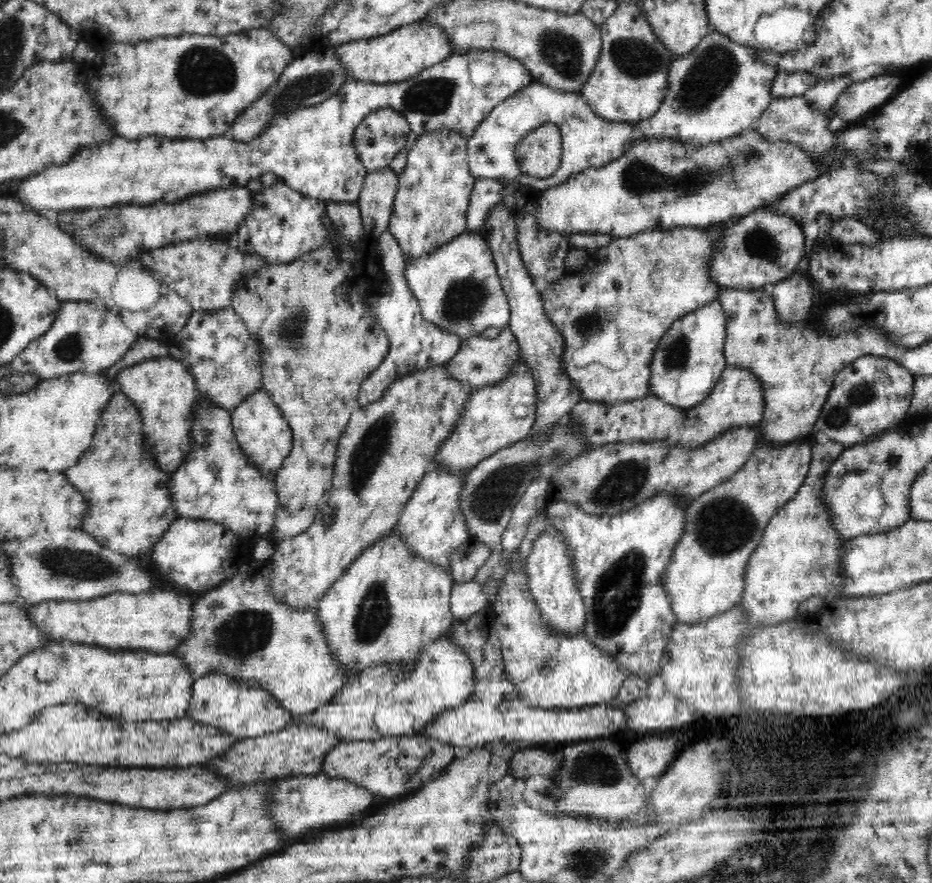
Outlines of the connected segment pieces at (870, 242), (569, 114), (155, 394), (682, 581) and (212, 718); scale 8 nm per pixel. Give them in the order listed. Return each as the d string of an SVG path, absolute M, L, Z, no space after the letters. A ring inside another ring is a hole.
M842 219L833 224L831 235L834 240L844 246L862 245L864 247L875 247L879 245L884 236L872 226L856 221L856 219Z
M533 82L528 88L520 90L516 96L498 104L480 123L476 132L467 140L467 154L470 171L476 179L509 178L517 180L538 191L548 190L566 182L575 174L591 167L602 167L617 160L624 154L633 138L636 125L619 123L600 118L581 94L566 93L544 84ZM540 124L558 125L562 139L561 166L548 178L536 178L520 172L513 155L513 145Z
M170 354L162 357L148 359L137 365L126 367L117 374L119 390L124 393L139 410L143 420L143 432L148 451L154 455L160 470L174 472L190 456L193 440L193 420L197 410L204 404L212 402L198 390L193 374L182 364L181 360Z
M810 440L799 445L763 444L732 478L694 499L686 514L686 532L673 550L663 578L678 623L693 625L740 604L747 562L770 520L802 486L810 460Z
M208 673L193 682L193 693L187 714L202 724L215 726L240 739L256 738L288 727L294 716L280 701L261 686L227 674Z

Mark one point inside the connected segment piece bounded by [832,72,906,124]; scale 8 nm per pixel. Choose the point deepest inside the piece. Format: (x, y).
(861, 97)

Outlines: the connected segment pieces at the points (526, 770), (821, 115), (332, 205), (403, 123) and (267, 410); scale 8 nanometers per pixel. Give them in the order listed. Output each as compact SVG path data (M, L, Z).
M542 749L520 750L514 754L514 758L510 761L511 774L519 779L527 779L530 776L536 776L538 774L552 776L559 772L561 762L555 757L555 752L546 751Z
M806 96L776 99L768 105L768 108L762 113L757 123L757 131L770 142L776 140L787 140L795 142L804 148L805 152L814 155L820 161L827 160L827 155L834 152L835 133L828 129L830 118L826 112L813 106L812 101Z
M324 201L326 215L343 231L343 237L348 242L362 240L362 215L356 203Z
M388 107L369 114L354 131L358 157L367 172L388 167L411 131L407 118Z
M263 387L244 396L231 412L231 426L243 452L260 470L270 477L277 475L293 446L293 432L282 411L276 406L270 394Z

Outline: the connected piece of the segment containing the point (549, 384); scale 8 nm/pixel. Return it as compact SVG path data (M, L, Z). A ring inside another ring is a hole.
M502 202L492 206L488 210L488 216L484 220L482 230L485 239L490 245L493 259L497 264L501 285L508 296L511 307L511 319L509 329L518 341L521 358L532 369L537 384L537 413L533 426L533 434L542 436L548 432L556 422L565 420L570 411L578 404L581 398L581 390L571 384L571 378L567 376L563 366L563 336L546 316L541 292L534 287L534 279L524 264L519 244L517 241L517 228L515 214ZM568 390L574 390L568 393Z

